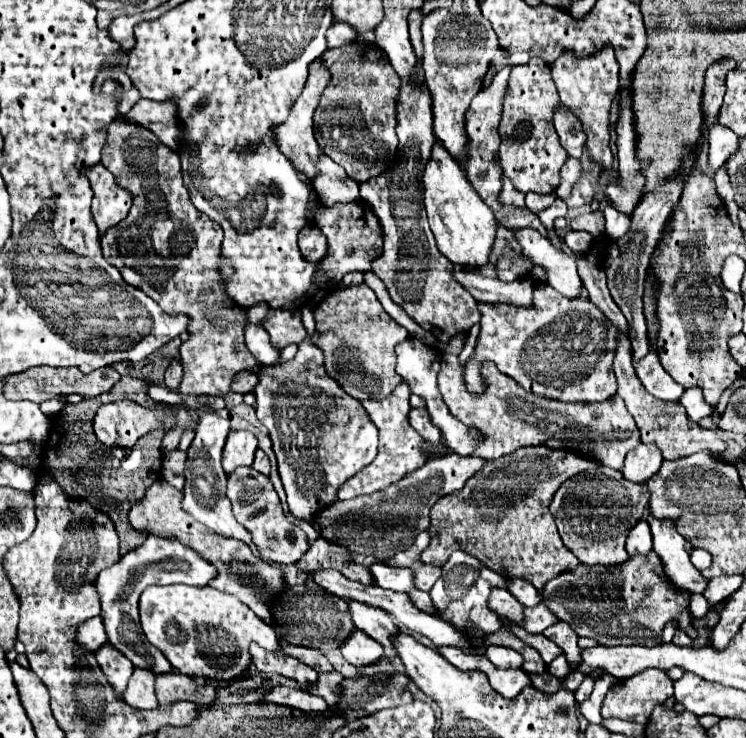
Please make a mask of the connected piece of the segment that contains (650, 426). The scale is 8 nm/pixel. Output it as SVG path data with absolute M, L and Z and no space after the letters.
M625 334L619 336L619 346L617 346L617 352L615 352L615 362L613 362L613 368L615 368L615 376L617 384L619 384L619 390L617 394L625 400L625 406L627 410L631 412L631 416L635 418L637 426L639 426L639 432L641 432L641 440L645 444L655 444L661 454L663 454L663 460L675 460L675 458L685 458L685 456L691 456L699 450L713 450L713 452L723 452L727 448L727 444L721 440L721 436L713 430L707 430L703 428L701 424L689 420L683 404L679 402L663 402L663 400L657 400L653 398L645 388L643 384L639 382L635 370L633 370L633 364L631 364L631 344L627 340Z

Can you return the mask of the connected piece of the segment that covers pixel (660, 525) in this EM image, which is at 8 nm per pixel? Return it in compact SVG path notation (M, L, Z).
M647 512L647 522L653 534L653 550L661 556L667 576L677 586L701 594L707 588L707 580L691 564L689 554L683 548L685 540L675 530L675 522L669 518L655 518L651 512Z

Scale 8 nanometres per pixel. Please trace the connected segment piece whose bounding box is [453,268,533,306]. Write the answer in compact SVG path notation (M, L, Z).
M453 268L453 280L457 280L477 302L505 302L515 306L531 304L531 282L499 282L499 278L487 278L475 270Z

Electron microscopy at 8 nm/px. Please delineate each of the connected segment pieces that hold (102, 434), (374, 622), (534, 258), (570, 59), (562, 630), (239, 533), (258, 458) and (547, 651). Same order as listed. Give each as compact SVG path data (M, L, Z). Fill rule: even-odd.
M131 400L105 404L95 414L95 436L105 446L131 448L143 434L159 428L163 412L159 408L139 408Z
M349 600L349 608L351 608L351 616L353 616L353 622L355 622L355 628L369 634L371 638L375 638L383 650L385 650L385 656L389 658L389 662L397 656L395 652L395 646L393 646L393 638L397 634L397 626L391 618L391 614L379 610L379 608L371 608L371 606L365 606L361 602L353 602Z
M513 228L513 236L521 244L525 258L529 258L533 266L543 266L547 272L547 282L555 290L567 298L581 292L583 282L577 274L577 262L563 250L557 250L549 236L541 236L533 228Z
M607 46L593 56L575 56L567 52L551 66L551 76L561 102L579 118L583 132L587 134L589 156L593 162L609 168L613 164L613 154L609 148L609 106L619 92L619 64L615 60L613 48Z
M557 622L555 626L549 626L543 634L565 652L565 658L571 662L571 666L579 666L581 648L577 646L577 634L567 622Z
M203 412L199 420L199 430L195 434L193 444L187 450L185 462L185 488L183 488L183 510L195 516L205 526L213 528L225 538L235 538L245 544L251 544L251 534L235 520L231 512L231 502L225 496L227 474L221 468L221 450L225 446L225 438L229 434L229 420L221 418L215 412Z
M257 450L255 452L255 462L253 462L253 468L265 476L269 476L269 458L265 456L263 450Z
M515 626L513 634L515 634L519 640L523 640L527 646L533 646L533 648L541 654L541 658L543 658L545 664L551 664L551 662L561 654L561 650L559 650L553 642L549 642L543 634L529 634L529 632L521 630L519 626Z

